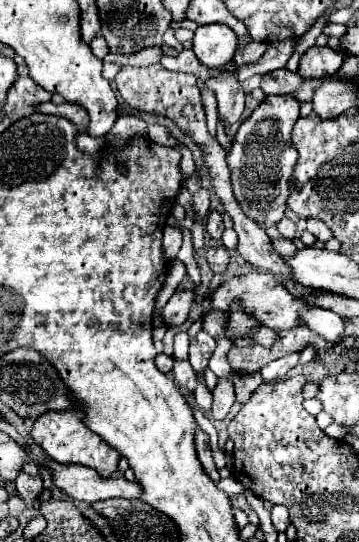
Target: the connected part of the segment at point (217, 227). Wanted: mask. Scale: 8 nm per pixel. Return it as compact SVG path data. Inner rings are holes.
M212 210L212 212L208 214L208 226L206 226L206 232L208 232L212 238L216 238L216 240L222 238L224 224L222 224L222 214L220 214L220 212Z

